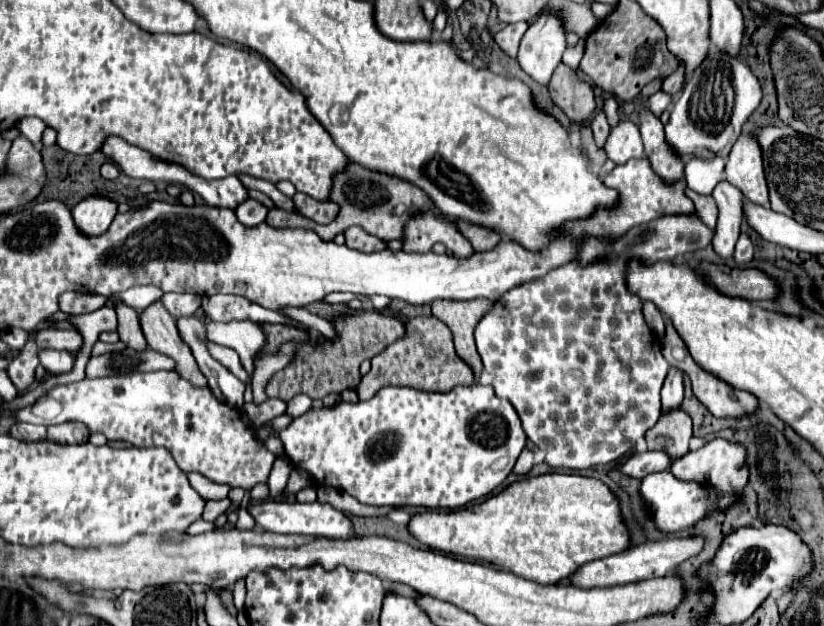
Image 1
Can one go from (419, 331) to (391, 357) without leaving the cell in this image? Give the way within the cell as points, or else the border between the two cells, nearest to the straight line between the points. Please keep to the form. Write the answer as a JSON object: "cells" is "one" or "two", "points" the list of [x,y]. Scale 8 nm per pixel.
{"cells":"one","points":[[396,347]]}

